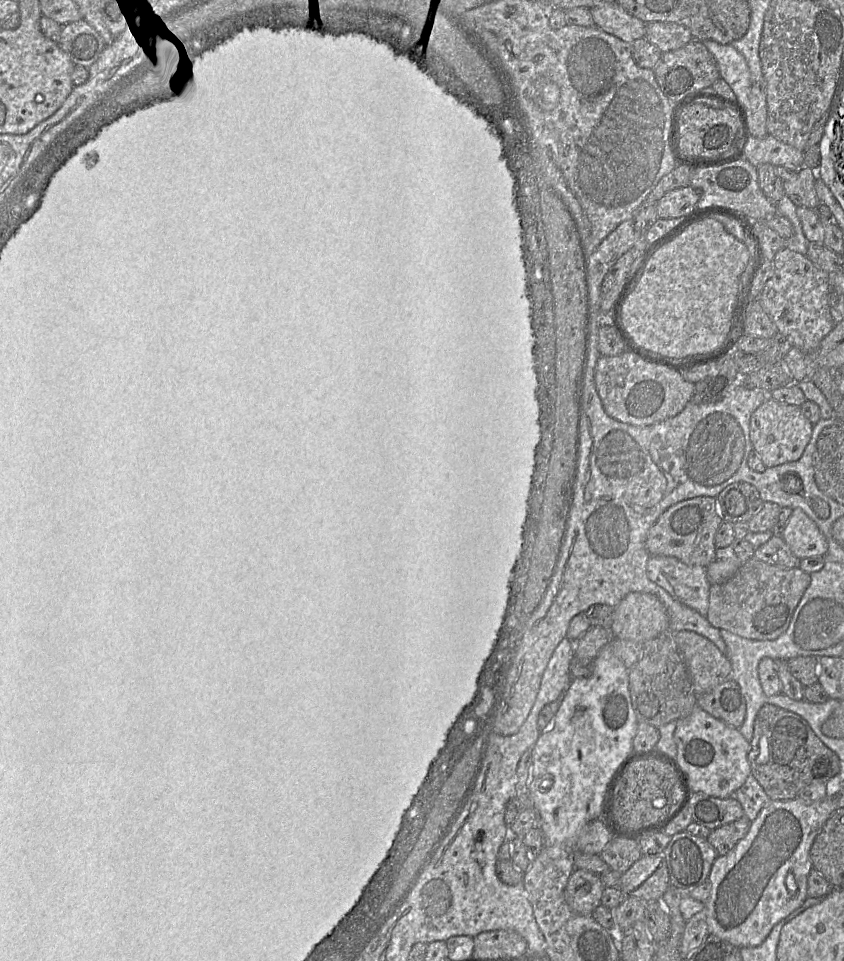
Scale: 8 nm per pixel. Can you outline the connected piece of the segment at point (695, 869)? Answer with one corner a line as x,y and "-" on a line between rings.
680,832
670,838
662,856
670,887
688,894
709,879
712,865
719,855
707,839

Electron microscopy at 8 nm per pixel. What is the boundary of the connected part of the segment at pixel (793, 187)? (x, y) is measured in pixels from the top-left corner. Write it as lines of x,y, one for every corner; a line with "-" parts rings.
803,166
794,180
783,182
784,193
797,207
817,210
819,199
815,189
816,180
816,171

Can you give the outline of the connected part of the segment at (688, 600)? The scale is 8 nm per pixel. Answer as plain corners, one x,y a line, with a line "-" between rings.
650,555
647,577
675,600
706,617
711,586
706,567
687,565
670,556

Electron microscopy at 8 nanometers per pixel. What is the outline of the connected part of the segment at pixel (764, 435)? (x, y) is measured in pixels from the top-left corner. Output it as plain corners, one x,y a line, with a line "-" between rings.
768,398
750,417
749,437
753,450
769,468
798,460
811,439
813,426
814,424
803,415
799,406

